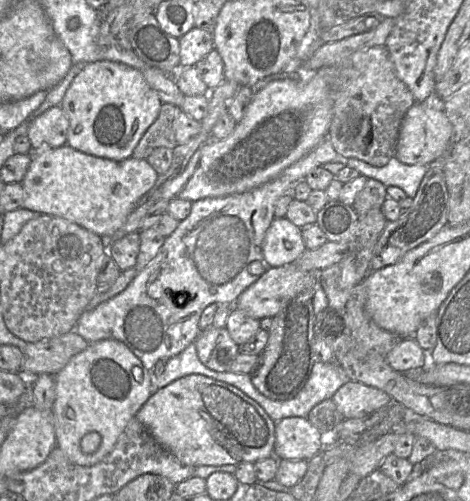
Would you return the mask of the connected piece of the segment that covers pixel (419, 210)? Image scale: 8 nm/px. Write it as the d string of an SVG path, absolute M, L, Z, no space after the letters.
M443 155L428 165L427 172L418 187L417 193L413 199L413 204L409 211L406 214L400 215L400 217L396 220L386 222L385 227L373 249L370 261L371 271L396 263L407 251L433 238L448 223L449 191L444 175L445 160L446 155Z

